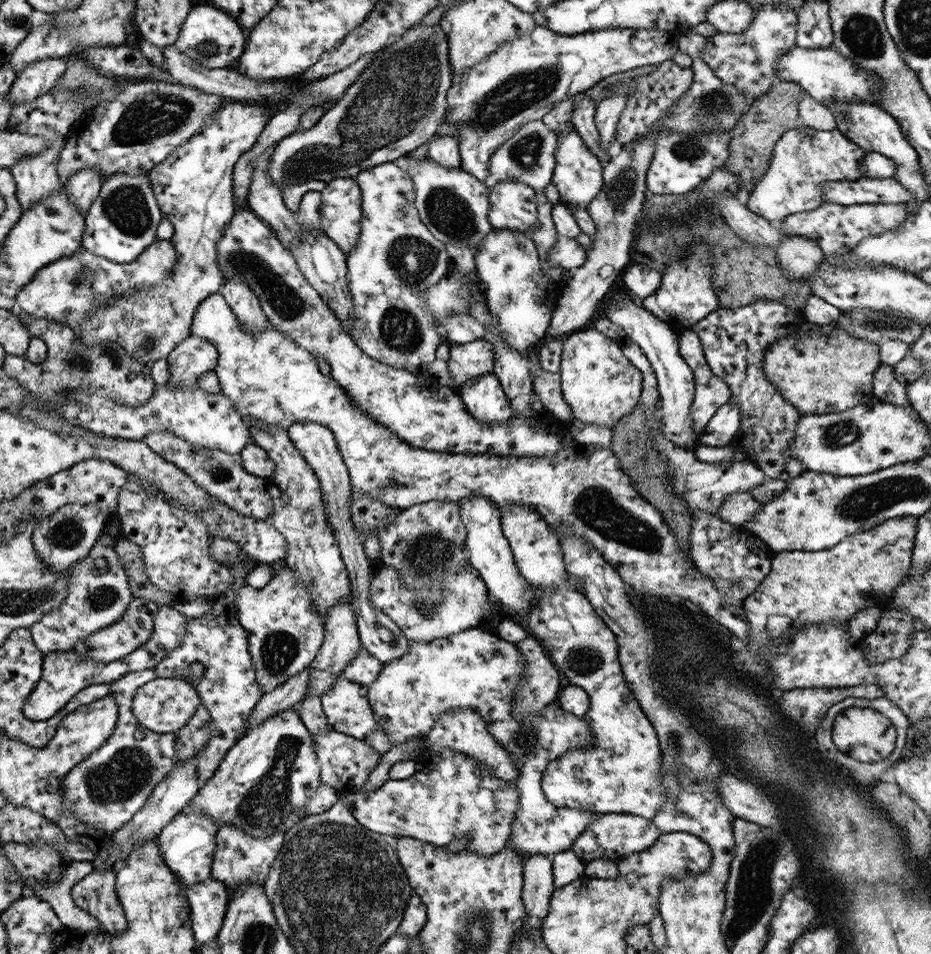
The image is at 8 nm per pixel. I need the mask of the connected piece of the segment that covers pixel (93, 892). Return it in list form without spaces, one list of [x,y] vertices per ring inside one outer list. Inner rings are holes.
[[[93,870],[71,888],[71,897],[80,909],[97,919],[105,932],[119,937],[127,931],[129,922],[124,916],[115,882],[115,871]]]

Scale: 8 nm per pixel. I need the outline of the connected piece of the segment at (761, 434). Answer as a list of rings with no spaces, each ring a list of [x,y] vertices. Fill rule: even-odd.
[[[762,300],[736,310],[721,307],[698,324],[675,328],[678,337],[686,331],[698,335],[710,371],[729,386],[730,403],[739,406],[742,422],[730,446],[742,444],[747,460],[763,470],[769,480],[787,481],[807,470],[804,463],[787,453],[792,438],[796,437],[796,425],[802,414],[786,402],[762,371],[768,346],[787,339],[786,334],[793,332],[795,326],[808,323],[805,316],[800,316],[803,313],[777,301]]]

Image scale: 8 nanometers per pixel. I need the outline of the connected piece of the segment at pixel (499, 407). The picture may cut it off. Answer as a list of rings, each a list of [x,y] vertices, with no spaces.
[[[494,372],[478,375],[458,388],[463,405],[486,425],[504,425],[512,417],[509,398]]]

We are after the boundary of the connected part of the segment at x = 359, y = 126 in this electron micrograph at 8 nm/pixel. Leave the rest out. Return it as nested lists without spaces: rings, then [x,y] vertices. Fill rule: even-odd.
[[[421,21],[407,30],[394,44],[375,53],[374,60],[349,86],[344,97],[328,109],[322,118],[308,130],[298,130],[275,144],[274,159],[271,160],[271,179],[282,192],[290,186],[310,181],[354,178],[373,166],[392,163],[412,152],[421,144],[428,143],[449,114],[447,94],[454,84],[448,58],[448,39],[438,23],[424,25]]]

